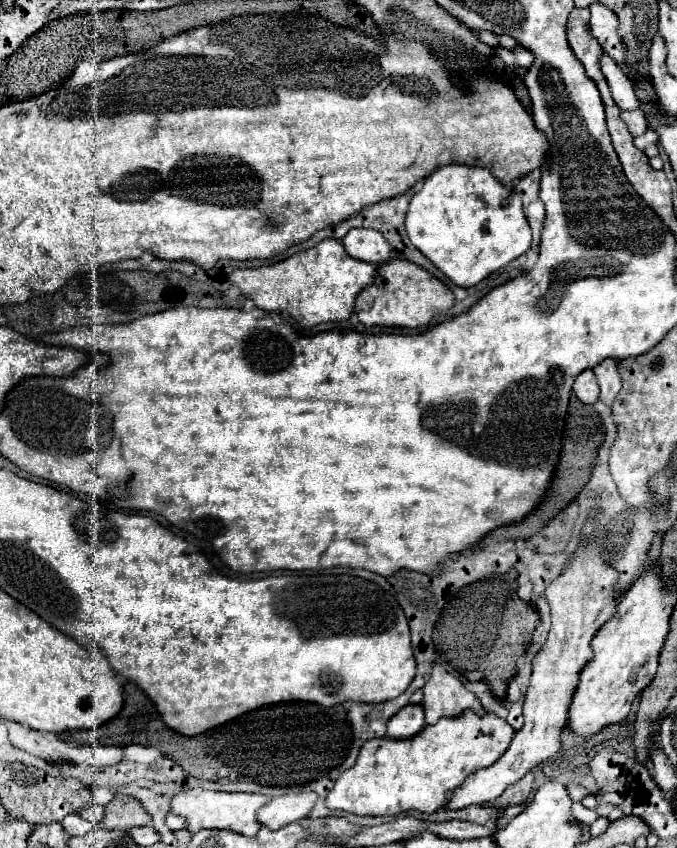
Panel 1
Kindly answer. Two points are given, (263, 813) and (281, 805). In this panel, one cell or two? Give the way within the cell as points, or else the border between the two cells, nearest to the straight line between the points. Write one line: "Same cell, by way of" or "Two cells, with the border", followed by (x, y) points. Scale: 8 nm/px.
Same cell, by way of (272, 810)

